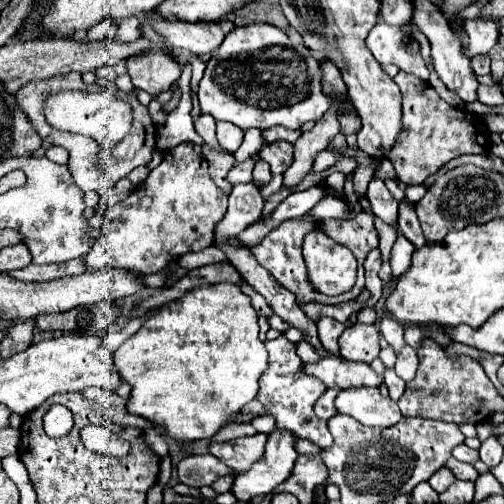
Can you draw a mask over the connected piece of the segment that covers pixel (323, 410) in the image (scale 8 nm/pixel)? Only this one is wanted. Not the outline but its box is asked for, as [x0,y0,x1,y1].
[314,387,341,419]

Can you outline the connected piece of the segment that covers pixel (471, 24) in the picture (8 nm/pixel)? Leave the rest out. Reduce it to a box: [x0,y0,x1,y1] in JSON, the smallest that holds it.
[461,19,499,59]

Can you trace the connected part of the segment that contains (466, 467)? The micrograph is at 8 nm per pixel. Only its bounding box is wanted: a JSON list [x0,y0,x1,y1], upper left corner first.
[445,459,475,481]

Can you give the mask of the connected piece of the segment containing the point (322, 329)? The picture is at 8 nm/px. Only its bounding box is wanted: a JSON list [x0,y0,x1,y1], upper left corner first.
[317,317,345,357]

